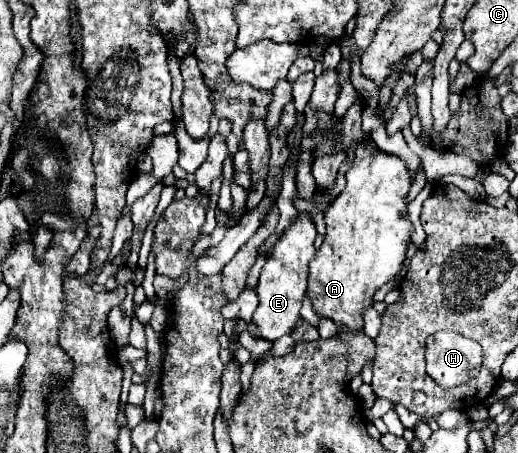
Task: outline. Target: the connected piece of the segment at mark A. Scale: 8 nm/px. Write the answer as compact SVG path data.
M368 142L356 148L346 188L332 200L324 214L326 236L310 264L308 298L320 318L330 318L338 330L364 328L362 314L372 306L374 292L394 278L406 258L412 224L406 212L406 194L412 186L406 164L398 156L370 150Z

